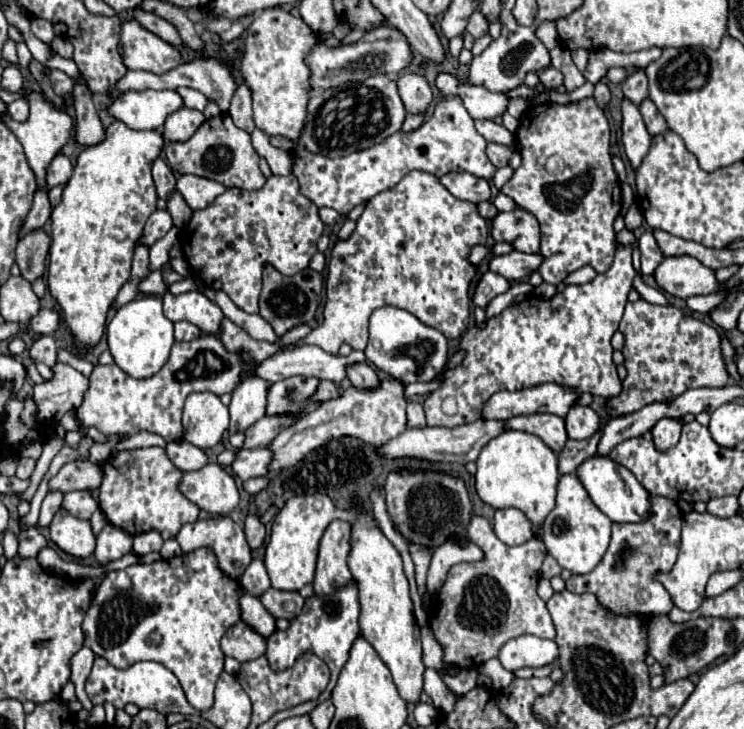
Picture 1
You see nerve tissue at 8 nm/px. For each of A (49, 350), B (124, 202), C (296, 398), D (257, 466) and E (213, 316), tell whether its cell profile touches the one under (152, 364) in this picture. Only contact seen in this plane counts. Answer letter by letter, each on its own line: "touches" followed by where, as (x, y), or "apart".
A: apart
B: touches (105, 324)
C: apart
D: apart
E: touches (164, 313)

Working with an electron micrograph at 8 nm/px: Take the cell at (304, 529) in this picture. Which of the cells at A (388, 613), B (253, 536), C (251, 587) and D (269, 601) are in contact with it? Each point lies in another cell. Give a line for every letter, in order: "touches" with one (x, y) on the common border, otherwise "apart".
A: touches (356, 514)
B: touches (267, 536)
C: touches (267, 573)
D: touches (283, 589)

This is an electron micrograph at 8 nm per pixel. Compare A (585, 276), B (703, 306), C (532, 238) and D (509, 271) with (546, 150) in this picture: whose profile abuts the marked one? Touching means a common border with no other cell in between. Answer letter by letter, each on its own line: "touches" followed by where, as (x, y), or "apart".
A: touches (578, 269)
B: apart
C: touches (536, 219)
D: touches (542, 260)

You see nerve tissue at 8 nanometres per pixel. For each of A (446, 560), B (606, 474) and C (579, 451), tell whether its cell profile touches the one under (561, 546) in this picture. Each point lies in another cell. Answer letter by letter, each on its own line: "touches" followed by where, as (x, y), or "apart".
A: apart
B: touches (592, 500)
C: touches (568, 473)

